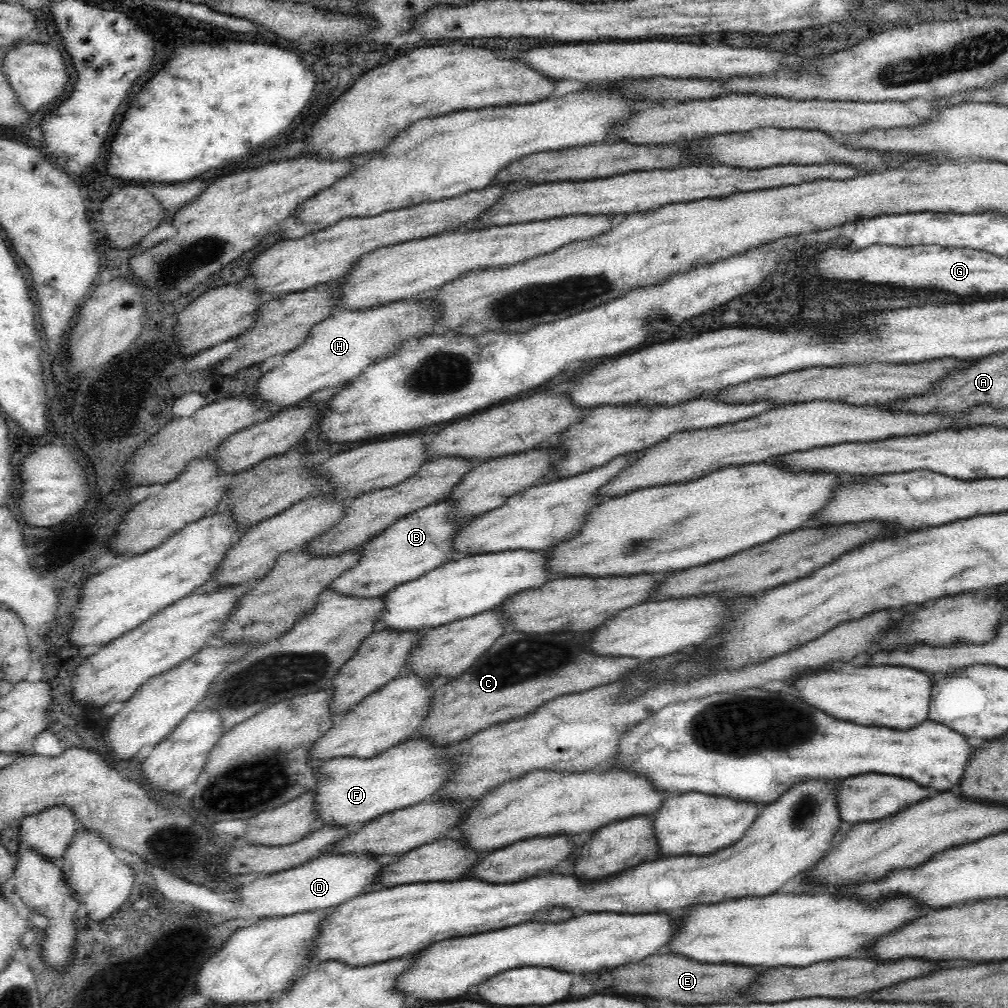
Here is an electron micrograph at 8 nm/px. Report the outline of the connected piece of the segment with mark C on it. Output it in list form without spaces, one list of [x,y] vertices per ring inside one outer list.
[[[509,630],[462,674],[453,677],[451,684],[434,691],[431,714],[416,735],[430,737],[436,746],[448,746],[495,724],[524,718],[557,696],[616,682],[641,663],[636,657],[594,653],[588,648],[594,638],[594,630],[540,634]]]

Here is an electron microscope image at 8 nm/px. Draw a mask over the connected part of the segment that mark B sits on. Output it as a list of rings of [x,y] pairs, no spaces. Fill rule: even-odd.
[[[448,499],[410,512],[408,516],[386,528],[382,534],[374,536],[364,548],[360,548],[358,551],[362,558],[358,560],[358,564],[354,564],[350,570],[338,577],[329,589],[357,598],[386,596],[399,585],[419,580],[428,572],[461,556],[456,552],[454,536],[466,524],[472,522],[474,517],[456,519],[452,512],[454,512],[454,503]]]

